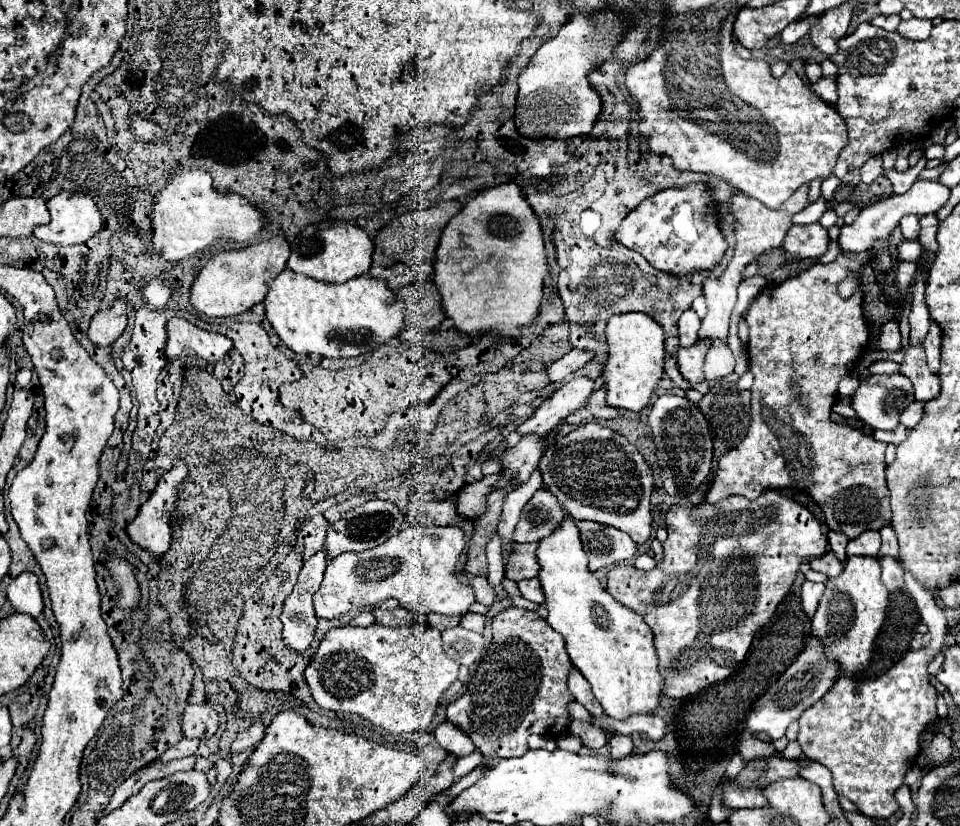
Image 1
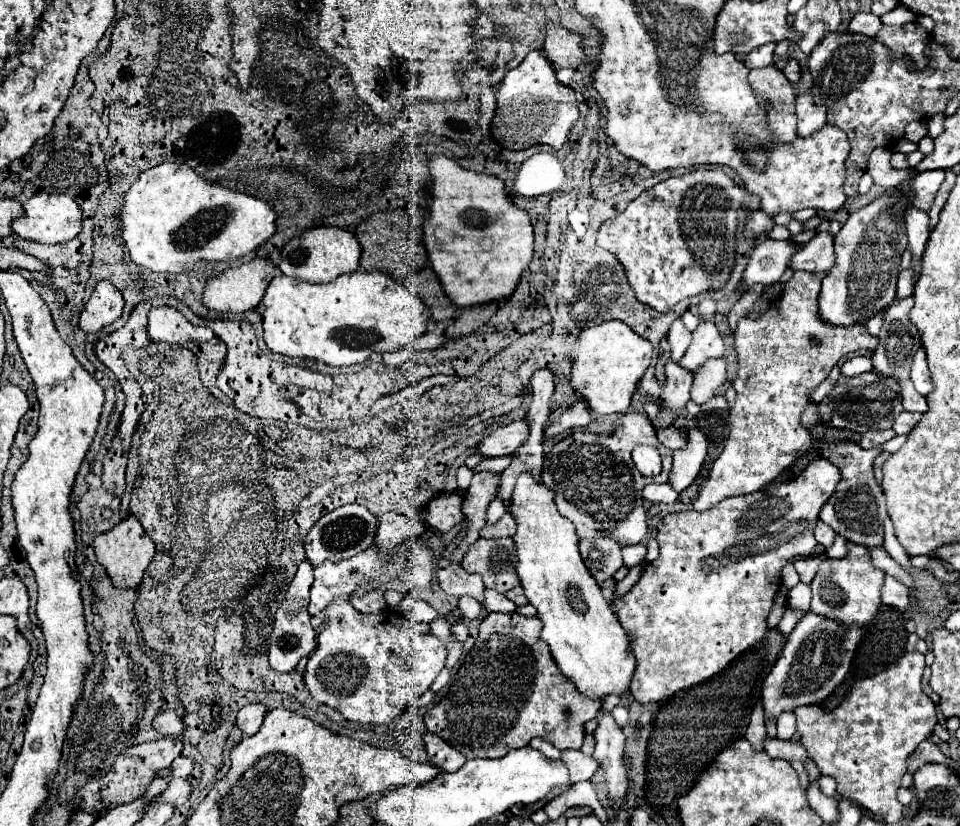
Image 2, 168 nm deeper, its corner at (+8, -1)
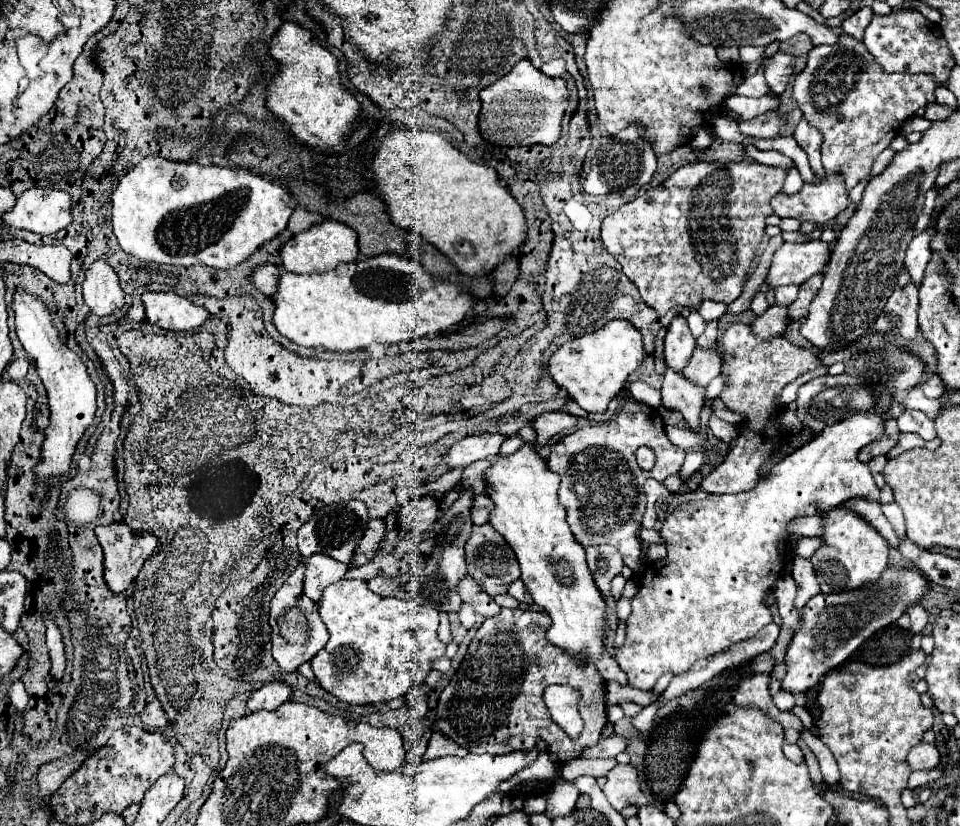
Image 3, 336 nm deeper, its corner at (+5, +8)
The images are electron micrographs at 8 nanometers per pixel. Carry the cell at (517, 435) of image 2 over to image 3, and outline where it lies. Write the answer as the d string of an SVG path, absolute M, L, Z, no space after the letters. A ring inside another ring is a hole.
M479 434L479 436L467 436L463 440L459 440L457 444L453 444L453 448L449 450L449 454L445 456L445 462L451 468L455 466L469 466L475 460L483 460L483 458L495 458L503 440L507 440L507 436L503 434Z

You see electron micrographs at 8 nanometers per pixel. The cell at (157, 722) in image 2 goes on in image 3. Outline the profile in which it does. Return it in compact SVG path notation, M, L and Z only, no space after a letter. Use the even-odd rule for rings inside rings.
M153 700L145 706L145 710L141 712L141 720L151 730L163 730L169 724L169 718L167 718L165 710L161 708L159 700Z

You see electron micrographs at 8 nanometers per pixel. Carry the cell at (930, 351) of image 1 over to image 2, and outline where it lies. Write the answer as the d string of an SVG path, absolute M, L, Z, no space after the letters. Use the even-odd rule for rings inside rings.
M920 347L920 351L914 355L914 363L912 363L912 371L910 371L910 379L916 387L916 391L920 395L928 395L932 391L932 381L930 381L930 371L928 371L928 363L926 363L926 353Z

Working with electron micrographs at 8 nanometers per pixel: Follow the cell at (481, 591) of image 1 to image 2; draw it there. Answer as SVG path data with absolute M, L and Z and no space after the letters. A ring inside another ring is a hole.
M462 597L460 603L458 603L458 609L462 611L462 615L464 615L466 621L474 621L474 619L478 619L480 613L482 613L480 603L478 603L476 599L472 599L472 597Z

